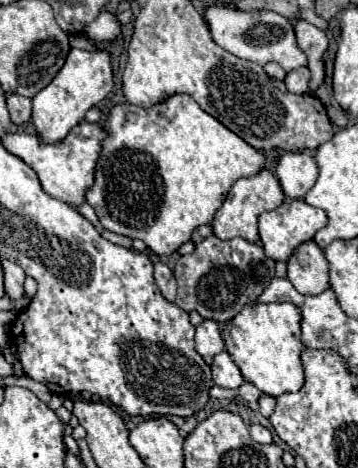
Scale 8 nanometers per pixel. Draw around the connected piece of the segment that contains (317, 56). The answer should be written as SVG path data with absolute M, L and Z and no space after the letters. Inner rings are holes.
M299 19L295 23L295 35L301 51L307 55L307 67L311 71L309 79L309 93L315 93L323 83L323 53L327 51L327 35L325 31L317 29L315 25Z

